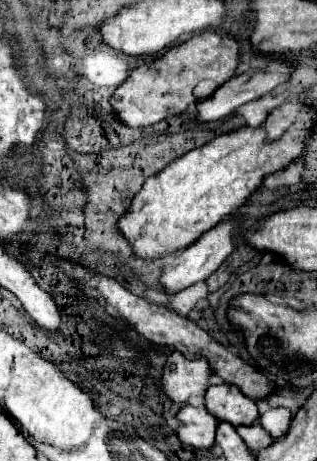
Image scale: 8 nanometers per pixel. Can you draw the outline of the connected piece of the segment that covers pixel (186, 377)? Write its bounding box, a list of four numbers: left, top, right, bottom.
[163,351,213,403]

